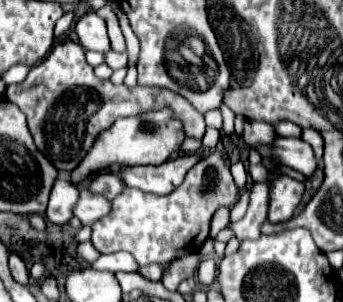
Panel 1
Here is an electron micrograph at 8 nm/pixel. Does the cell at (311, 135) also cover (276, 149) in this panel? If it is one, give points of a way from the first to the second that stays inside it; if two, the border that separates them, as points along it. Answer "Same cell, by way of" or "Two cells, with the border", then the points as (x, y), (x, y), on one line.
Two cells, with the border (302, 138), (303, 140), (305, 140), (305, 142), (308, 142), (313, 147), (313, 150), (315, 151), (317, 158), (321, 159)

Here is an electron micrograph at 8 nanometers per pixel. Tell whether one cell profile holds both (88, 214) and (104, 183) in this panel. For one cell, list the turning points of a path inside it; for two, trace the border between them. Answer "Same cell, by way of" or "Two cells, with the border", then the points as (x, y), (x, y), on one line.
Two cells, with the border (86, 185), (89, 190), (102, 194), (105, 198), (107, 198), (107, 200), (112, 201)

